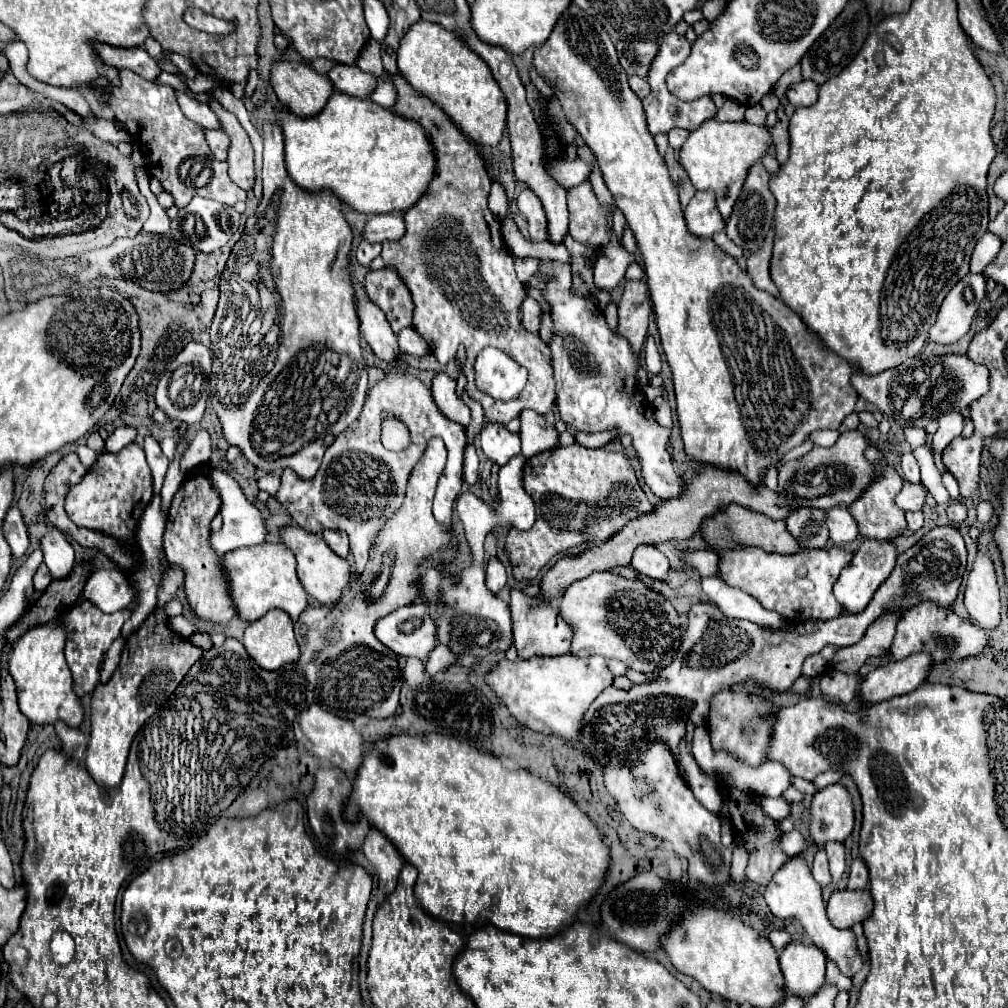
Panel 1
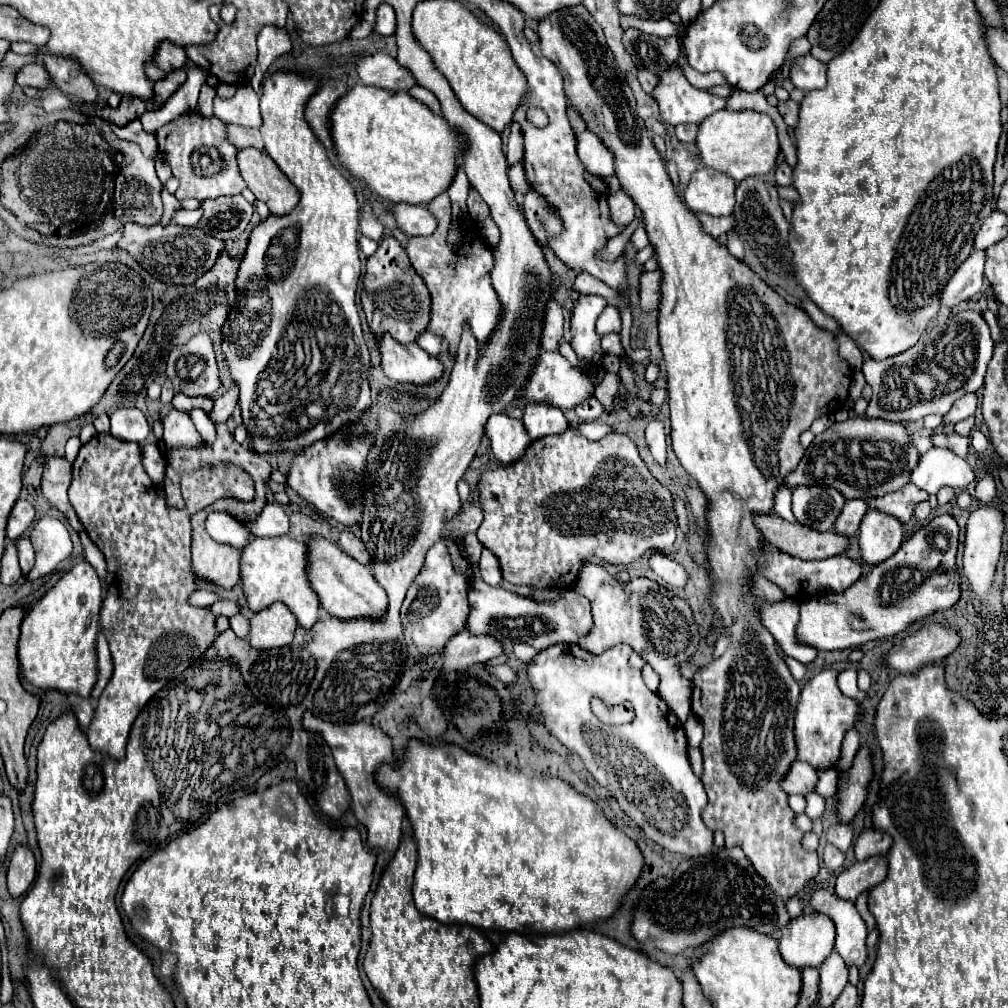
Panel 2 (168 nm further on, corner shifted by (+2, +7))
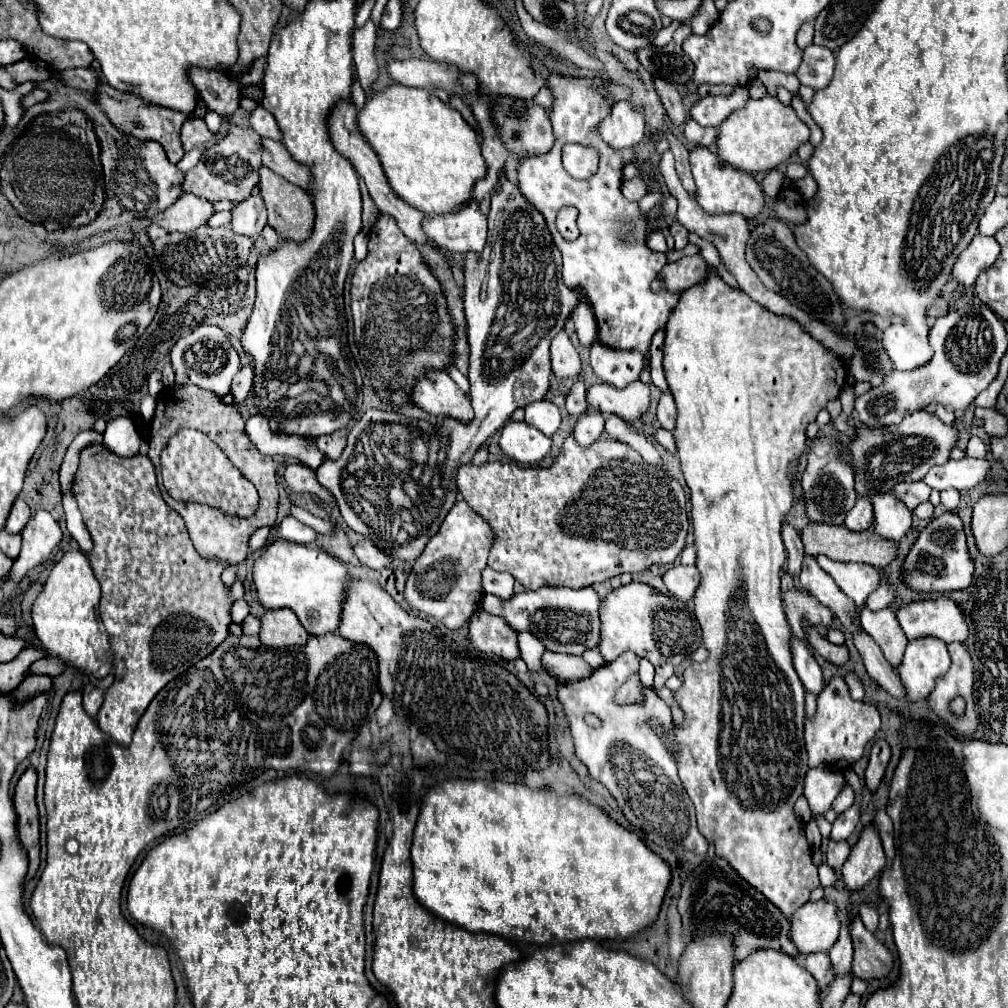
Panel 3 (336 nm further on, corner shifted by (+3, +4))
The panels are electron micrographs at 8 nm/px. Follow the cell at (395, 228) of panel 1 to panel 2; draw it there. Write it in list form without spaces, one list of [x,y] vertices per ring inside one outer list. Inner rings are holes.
[[[392,204],[390,214],[394,216],[398,228],[406,236],[428,236],[428,234],[432,234],[436,230],[436,220],[426,210],[426,206]]]

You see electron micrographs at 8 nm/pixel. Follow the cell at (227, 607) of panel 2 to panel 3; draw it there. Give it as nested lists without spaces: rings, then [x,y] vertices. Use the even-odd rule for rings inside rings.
[[[237,599],[233,603],[233,609],[231,609],[231,615],[233,615],[233,621],[235,623],[243,623],[243,619],[249,615],[249,605],[245,599]]]

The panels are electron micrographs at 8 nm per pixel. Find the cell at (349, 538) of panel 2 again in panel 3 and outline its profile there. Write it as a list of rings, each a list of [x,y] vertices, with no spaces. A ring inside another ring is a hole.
[[[363,539],[355,545],[355,555],[359,557],[361,563],[365,563],[371,569],[383,569],[383,567],[391,565],[391,561],[393,561],[391,555],[379,551],[369,539]]]

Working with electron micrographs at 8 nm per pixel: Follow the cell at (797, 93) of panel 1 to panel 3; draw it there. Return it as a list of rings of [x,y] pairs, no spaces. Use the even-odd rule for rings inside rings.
[[[809,45],[803,53],[803,61],[795,75],[803,85],[809,85],[817,91],[829,85],[833,77],[833,63],[835,55],[831,49],[821,45]]]

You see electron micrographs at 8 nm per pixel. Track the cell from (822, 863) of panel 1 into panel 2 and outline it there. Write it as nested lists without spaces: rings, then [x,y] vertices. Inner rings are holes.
[[[826,844],[824,852],[822,852],[822,864],[828,872],[836,872],[844,864],[844,854],[840,850],[836,850],[832,844]]]

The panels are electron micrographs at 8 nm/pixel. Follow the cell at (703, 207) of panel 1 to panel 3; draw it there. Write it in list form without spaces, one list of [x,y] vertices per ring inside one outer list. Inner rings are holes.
[[[693,147],[689,151],[691,171],[697,183],[697,203],[709,211],[711,215],[723,215],[723,213],[739,213],[745,219],[751,219],[761,213],[763,209],[763,191],[755,177],[751,173],[731,169],[727,163],[723,163],[715,153],[711,153],[705,147]]]

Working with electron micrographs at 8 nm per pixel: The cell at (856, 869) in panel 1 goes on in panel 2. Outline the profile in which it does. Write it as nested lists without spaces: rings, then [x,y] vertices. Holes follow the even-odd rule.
[[[872,828],[864,830],[856,844],[854,844],[854,856],[856,856],[856,862],[862,862],[866,858],[874,858],[874,856],[886,856],[888,848],[892,844],[892,838],[886,834],[886,832],[876,832]]]

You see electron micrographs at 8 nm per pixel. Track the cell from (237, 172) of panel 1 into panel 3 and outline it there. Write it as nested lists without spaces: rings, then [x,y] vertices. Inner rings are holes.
[[[261,167],[261,195],[269,209],[269,225],[279,233],[281,241],[305,241],[311,235],[311,227],[315,221],[315,207],[311,197],[297,185],[291,185],[281,175],[275,175],[271,169]]]

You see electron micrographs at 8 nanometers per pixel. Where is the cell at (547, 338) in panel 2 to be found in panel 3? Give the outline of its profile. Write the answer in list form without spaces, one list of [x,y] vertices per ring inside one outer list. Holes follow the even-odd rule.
[[[561,331],[551,343],[551,361],[553,361],[553,375],[555,383],[561,383],[569,377],[581,375],[581,359],[575,351],[571,339],[565,331]]]

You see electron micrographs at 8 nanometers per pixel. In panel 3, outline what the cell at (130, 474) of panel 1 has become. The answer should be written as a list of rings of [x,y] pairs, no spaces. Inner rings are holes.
[[[91,445],[81,453],[73,493],[93,537],[89,561],[103,589],[99,613],[111,635],[111,649],[115,651],[115,681],[105,693],[105,701],[97,713],[97,723],[99,729],[111,735],[119,745],[129,745],[135,725],[151,699],[171,679],[207,657],[229,635],[229,625],[233,623],[231,605],[235,599],[229,597],[229,587],[221,581],[221,573],[229,563],[205,559],[195,551],[183,517],[179,517],[159,493],[155,469],[149,457],[119,457],[103,445]]]

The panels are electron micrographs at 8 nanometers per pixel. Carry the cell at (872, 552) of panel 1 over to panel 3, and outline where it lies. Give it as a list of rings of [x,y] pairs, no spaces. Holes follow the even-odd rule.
[[[893,493],[887,495],[873,495],[873,509],[875,509],[875,525],[873,533],[899,541],[911,527],[913,513],[901,499],[895,499]]]

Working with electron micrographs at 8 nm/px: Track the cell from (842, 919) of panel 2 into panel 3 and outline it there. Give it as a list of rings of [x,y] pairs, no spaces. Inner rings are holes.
[[[859,917],[851,919],[851,937],[855,945],[853,975],[863,981],[885,979],[893,969],[893,955],[889,949],[865,929]]]

